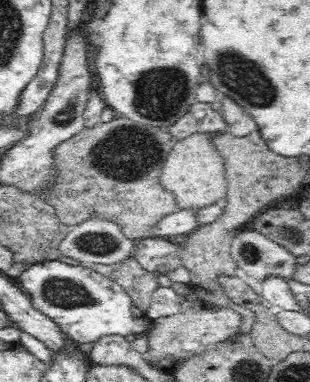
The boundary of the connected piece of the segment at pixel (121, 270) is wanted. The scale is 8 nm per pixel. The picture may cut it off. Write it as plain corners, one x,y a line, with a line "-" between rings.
133,258
112,265
90,266
101,276
116,282
130,297
131,303
144,311
149,308
151,292
159,288
157,276
146,271

